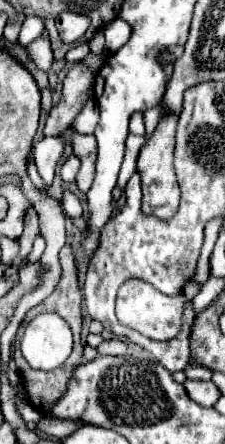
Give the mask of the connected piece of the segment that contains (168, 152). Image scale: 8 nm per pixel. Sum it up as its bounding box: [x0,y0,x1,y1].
[137,117,180,221]

